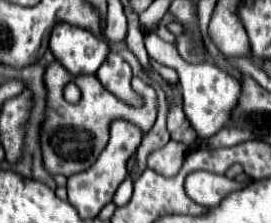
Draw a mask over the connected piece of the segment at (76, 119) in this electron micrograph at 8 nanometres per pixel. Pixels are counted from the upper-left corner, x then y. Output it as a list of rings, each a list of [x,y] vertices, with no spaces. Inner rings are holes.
[[[58,62],[46,68],[44,80],[48,88],[48,110],[46,110],[46,122],[42,128],[42,154],[44,154],[44,166],[50,174],[72,176],[90,168],[92,160],[96,160],[100,152],[106,148],[110,138],[110,124],[114,120],[132,122],[134,126],[138,126],[142,136],[146,136],[156,122],[156,112],[158,112],[156,90],[144,80],[140,80],[138,76],[132,76],[132,88],[140,96],[144,96],[142,108],[132,108],[122,100],[116,100],[116,96],[112,96],[112,92],[108,92],[96,76],[90,76],[90,74],[74,76],[66,72],[66,68],[62,68],[62,64]],[[68,82],[74,82],[82,92],[82,98],[76,104],[70,104],[64,100],[64,86]]]

